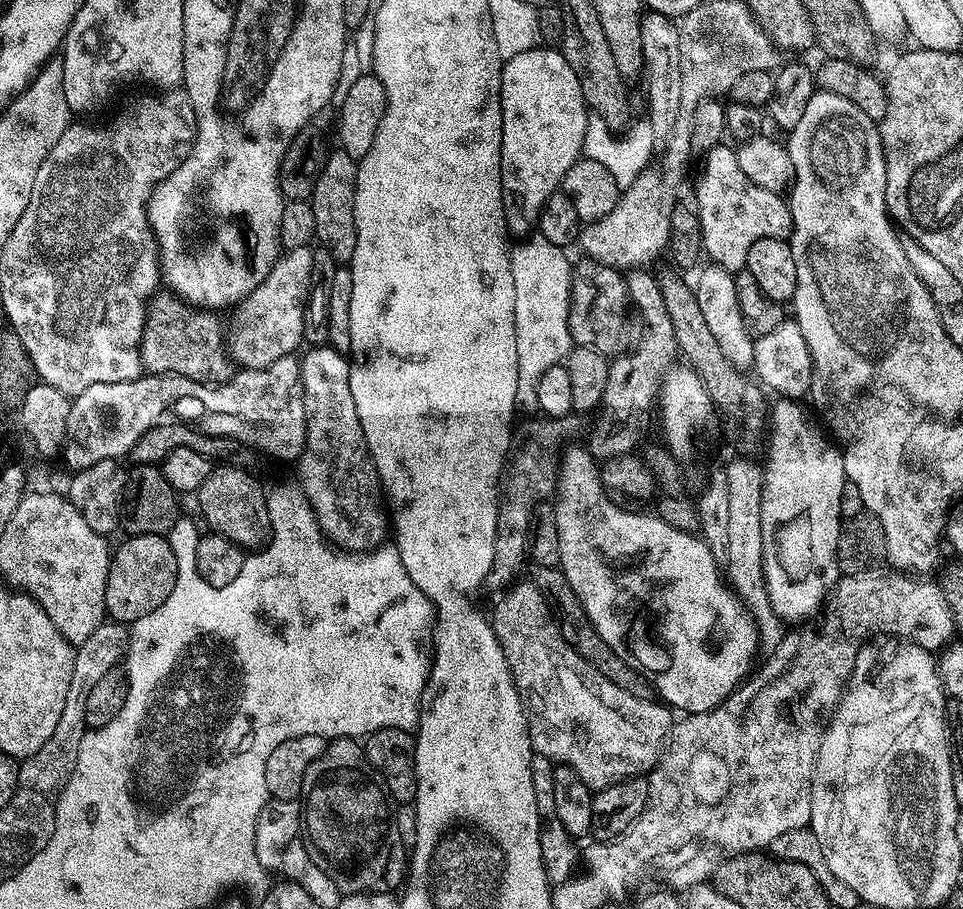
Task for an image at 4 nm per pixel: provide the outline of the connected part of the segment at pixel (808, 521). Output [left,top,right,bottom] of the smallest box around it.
[762,398,846,622]

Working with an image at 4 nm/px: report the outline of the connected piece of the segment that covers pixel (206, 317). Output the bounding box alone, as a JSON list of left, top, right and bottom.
[140,306,234,382]

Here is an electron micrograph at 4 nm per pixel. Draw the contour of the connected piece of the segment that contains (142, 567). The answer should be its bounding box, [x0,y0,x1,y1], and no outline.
[105,536,178,622]

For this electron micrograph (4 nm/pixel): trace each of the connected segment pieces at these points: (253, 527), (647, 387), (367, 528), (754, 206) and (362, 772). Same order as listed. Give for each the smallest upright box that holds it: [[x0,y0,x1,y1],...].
[[194,462,271,550],[586,270,678,462],[298,346,390,554],[694,142,792,274],[302,739,406,893]]

